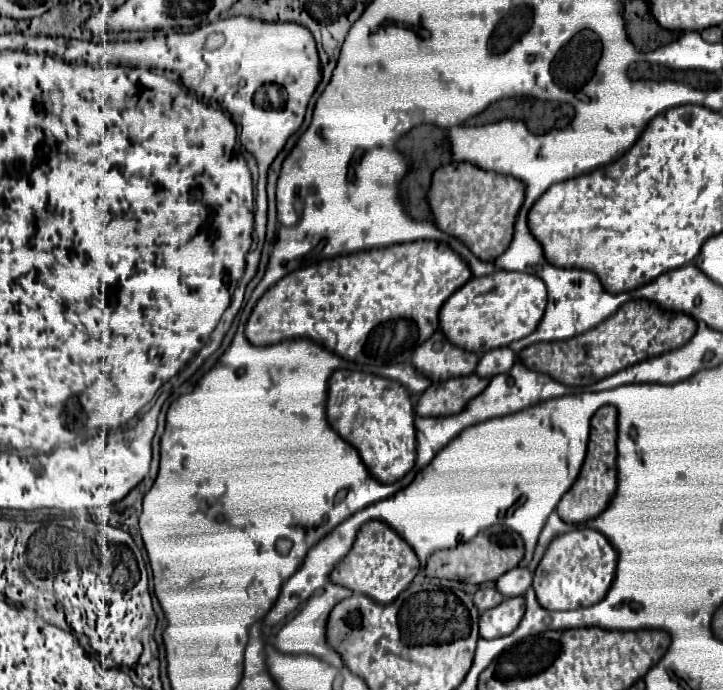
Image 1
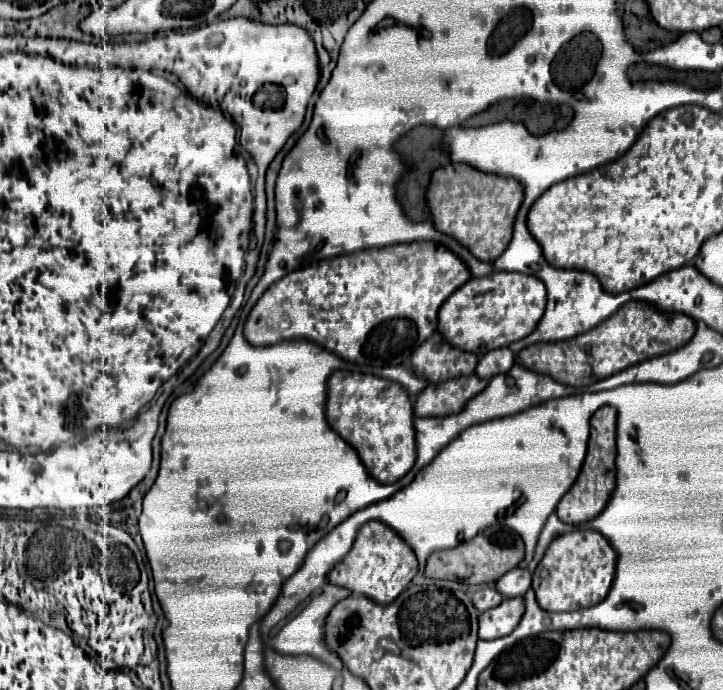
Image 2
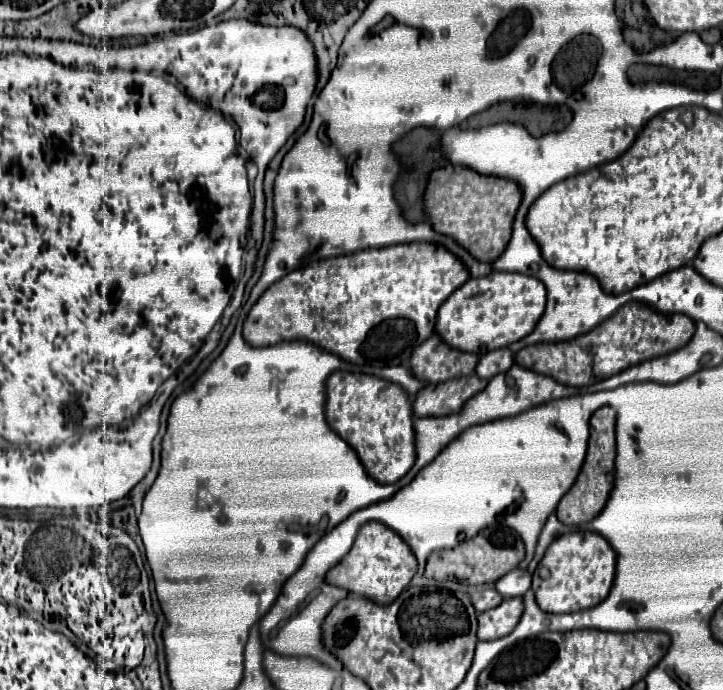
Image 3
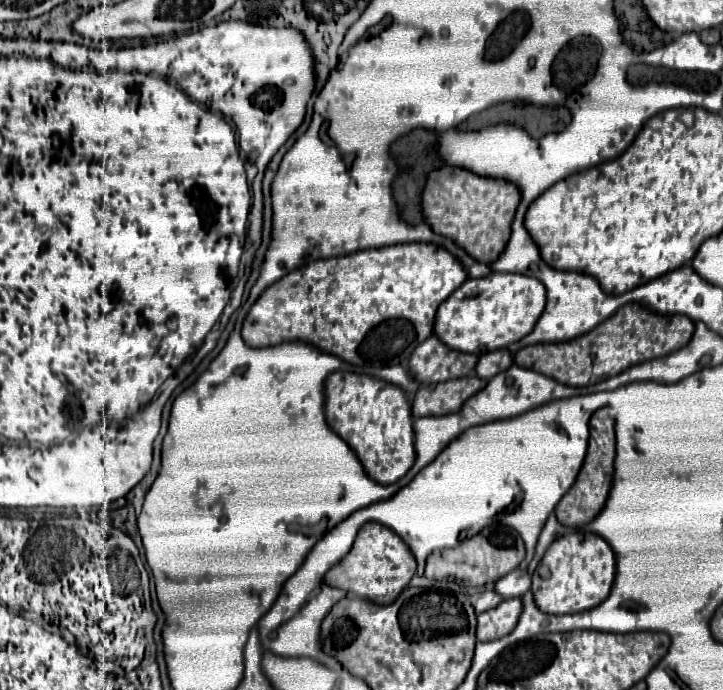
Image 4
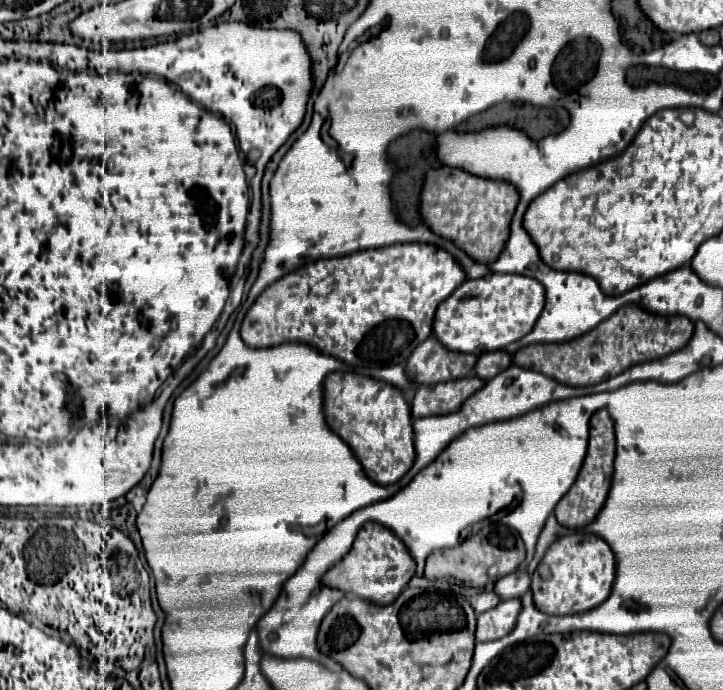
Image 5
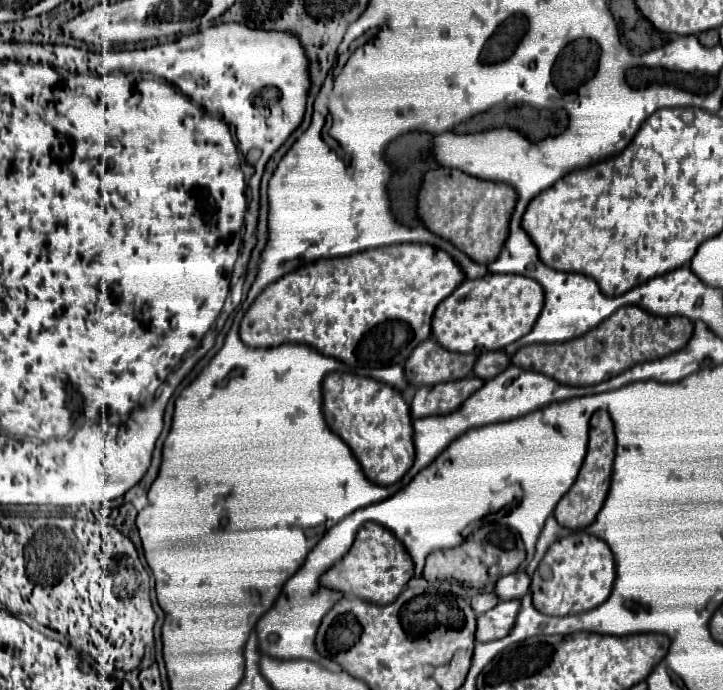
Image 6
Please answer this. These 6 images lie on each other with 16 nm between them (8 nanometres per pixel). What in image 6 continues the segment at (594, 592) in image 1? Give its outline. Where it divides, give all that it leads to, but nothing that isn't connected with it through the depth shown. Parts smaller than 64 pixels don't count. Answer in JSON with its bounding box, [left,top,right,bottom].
[532,534,614,616]

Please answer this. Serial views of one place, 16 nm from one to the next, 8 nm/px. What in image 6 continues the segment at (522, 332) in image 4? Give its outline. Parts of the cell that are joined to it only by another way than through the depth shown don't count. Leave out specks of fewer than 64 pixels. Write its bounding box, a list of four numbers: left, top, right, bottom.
[432,274,544,354]

